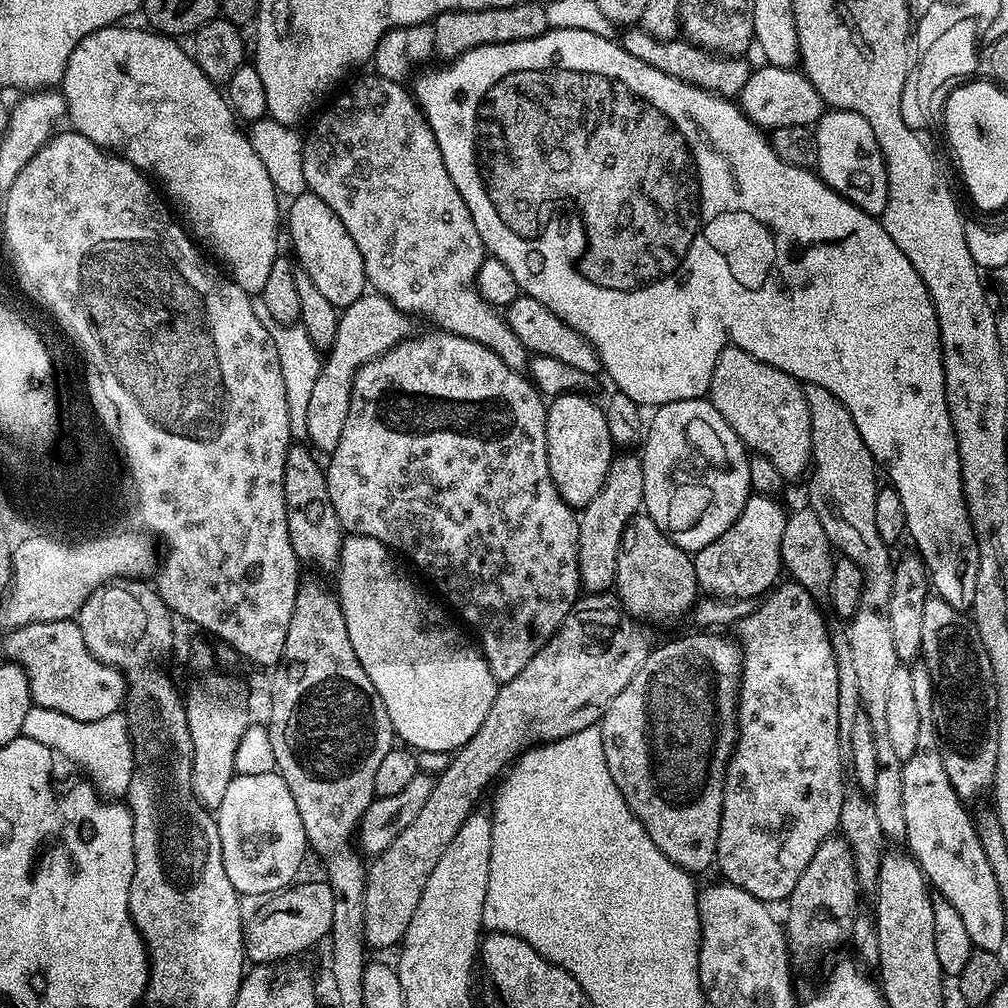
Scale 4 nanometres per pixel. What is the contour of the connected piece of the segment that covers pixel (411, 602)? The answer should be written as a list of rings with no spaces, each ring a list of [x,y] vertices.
[[[345,535],[340,548],[338,599],[346,618],[350,646],[354,646],[354,654],[358,654],[358,662],[362,662],[362,670],[366,670],[370,682],[374,682],[374,690],[378,690],[378,698],[382,698],[386,714],[390,714],[393,733],[399,739],[401,736],[405,740],[401,741],[417,753],[452,754],[470,742],[470,738],[478,734],[478,726],[486,722],[486,714],[490,714],[490,706],[494,706],[498,682],[494,674],[490,674],[484,653],[464,637],[465,629],[453,619],[449,609],[443,603],[435,604],[404,573],[403,566],[393,549],[378,542],[378,538]]]

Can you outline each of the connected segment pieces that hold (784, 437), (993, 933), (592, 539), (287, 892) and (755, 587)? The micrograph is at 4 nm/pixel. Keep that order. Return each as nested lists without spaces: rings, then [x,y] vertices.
[[[726,347],[718,354],[712,376],[706,381],[706,396],[738,434],[744,447],[770,458],[778,474],[792,482],[805,475],[812,463],[810,406],[806,406],[804,384],[790,374],[761,360],[755,360],[741,348]]]
[[[921,734],[914,754],[904,761],[902,770],[902,802],[906,813],[906,848],[921,870],[924,878],[934,889],[941,900],[950,902],[954,910],[962,917],[966,930],[970,933],[973,949],[981,948],[994,953],[1001,951],[1004,944],[1004,904],[1005,897],[1000,895],[1000,887],[994,878],[994,870],[990,870],[990,862],[986,862],[986,854],[982,850],[982,842],[976,833],[974,816],[968,813],[965,801],[950,786],[950,778],[946,776],[946,766],[942,766],[940,757],[940,741],[935,737]]]
[[[624,450],[613,455],[606,482],[579,513],[577,560],[580,583],[592,592],[604,592],[616,582],[618,554],[628,521],[641,511],[644,502],[644,462],[639,455]]]
[[[323,879],[312,880],[309,884],[300,884],[301,882],[293,883],[291,886],[280,889],[279,892],[275,893],[271,898],[265,899],[264,904],[256,913],[252,916],[252,921],[247,921],[246,927],[244,928],[244,955],[253,965],[266,964],[269,966],[275,965],[277,962],[275,960],[284,960],[287,956],[296,956],[299,952],[304,952],[307,948],[312,948],[320,939],[327,937],[332,931],[332,923],[334,922],[334,894],[332,893],[332,888]]]
[[[772,494],[749,495],[735,522],[710,546],[702,546],[694,553],[692,565],[701,593],[720,600],[750,600],[763,597],[781,579],[782,530],[786,530],[788,512],[776,500]]]

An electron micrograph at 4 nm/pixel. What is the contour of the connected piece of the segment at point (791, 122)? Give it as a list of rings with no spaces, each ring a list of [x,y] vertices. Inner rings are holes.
[[[765,63],[764,68],[753,67],[746,86],[742,86],[738,103],[750,122],[754,122],[761,130],[771,130],[782,126],[802,126],[803,128],[815,125],[816,121],[824,115],[826,105],[818,90],[804,75],[803,71],[788,68],[778,64]]]

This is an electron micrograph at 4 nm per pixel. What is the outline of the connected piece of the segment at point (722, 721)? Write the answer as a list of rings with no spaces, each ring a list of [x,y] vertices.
[[[700,630],[695,634],[697,636],[680,636],[677,640],[654,649],[652,653],[647,653],[638,674],[634,674],[626,690],[622,690],[622,694],[618,694],[614,702],[610,702],[606,714],[600,719],[598,725],[602,734],[602,750],[606,750],[606,766],[610,766],[610,775],[614,777],[614,782],[618,782],[618,790],[622,790],[622,798],[626,798],[626,806],[630,806],[638,822],[646,826],[646,834],[654,838],[654,846],[658,846],[658,850],[662,850],[662,854],[666,854],[670,862],[674,862],[689,874],[704,872],[708,867],[711,869],[716,862],[716,847],[722,822],[724,779],[732,752],[736,749],[736,735],[740,732],[740,723],[736,717],[736,702],[740,698],[740,668],[744,665],[739,643],[735,639],[727,640],[724,634],[713,634],[708,630]]]

